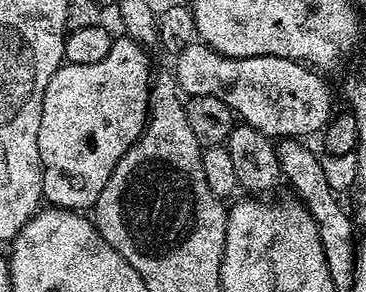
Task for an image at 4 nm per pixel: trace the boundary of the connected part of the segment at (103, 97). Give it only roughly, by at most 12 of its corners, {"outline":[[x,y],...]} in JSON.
{"outline":[[113,39],[42,98],[43,199],[88,210],[144,133],[154,67]]}

